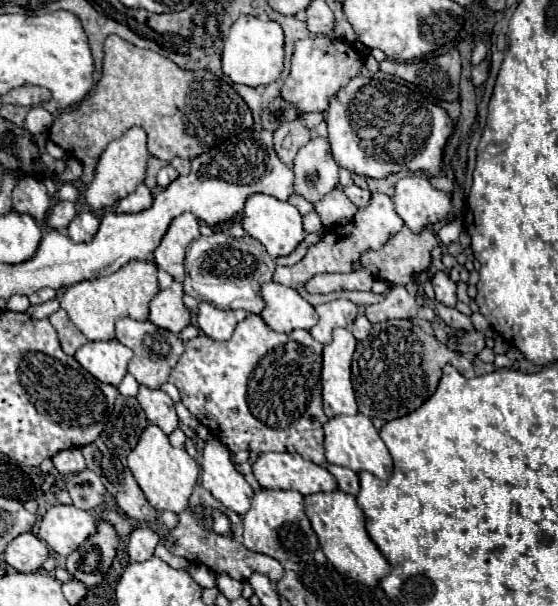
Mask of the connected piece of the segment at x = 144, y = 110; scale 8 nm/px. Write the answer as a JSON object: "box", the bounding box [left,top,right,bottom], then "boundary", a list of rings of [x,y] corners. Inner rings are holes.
{"box":[48,35,252,185],"boundary":[[[108,35],[104,43],[102,77],[76,109],[64,111],[54,119],[48,137],[62,147],[68,155],[76,157],[82,167],[84,185],[94,179],[94,167],[104,147],[120,137],[130,127],[142,127],[148,135],[148,153],[156,159],[170,163],[174,157],[196,159],[204,151],[210,151],[224,135],[226,139],[236,131],[252,127],[252,115],[240,95],[210,71],[186,71],[170,59],[138,49],[118,35]],[[226,121],[226,125],[224,125]]]}

